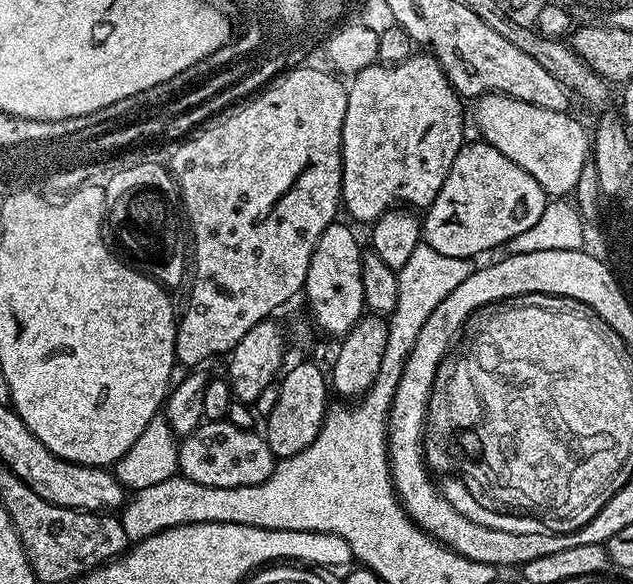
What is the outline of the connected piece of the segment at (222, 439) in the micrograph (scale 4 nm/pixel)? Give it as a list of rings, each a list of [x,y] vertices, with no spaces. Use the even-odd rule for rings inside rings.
[[[228,419],[224,421],[205,421],[193,433],[180,438],[178,444],[178,470],[180,476],[191,479],[195,483],[203,483],[203,487],[247,487],[263,483],[272,473],[275,458],[271,447],[264,436],[253,429],[241,430],[233,426]]]

